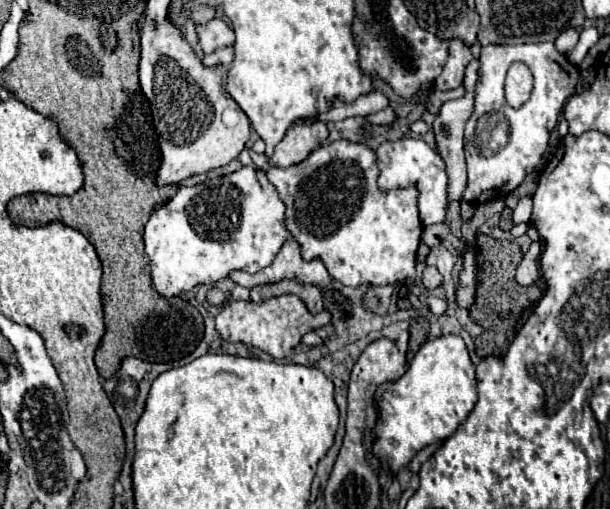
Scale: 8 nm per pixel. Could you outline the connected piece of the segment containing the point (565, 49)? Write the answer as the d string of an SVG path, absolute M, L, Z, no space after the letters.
M576 29L564 31L564 33L554 41L556 49L558 49L562 55L570 55L570 53L574 51L576 43L578 43L578 31L576 31Z

